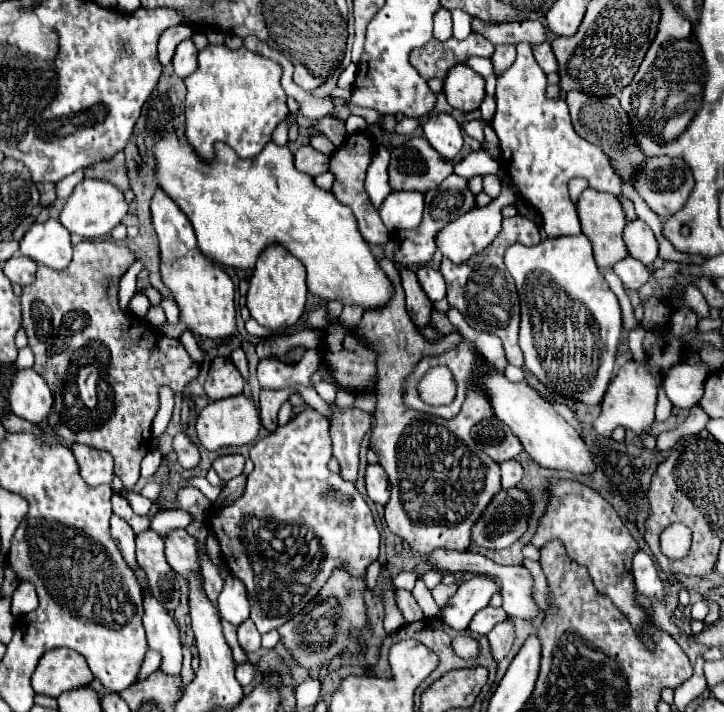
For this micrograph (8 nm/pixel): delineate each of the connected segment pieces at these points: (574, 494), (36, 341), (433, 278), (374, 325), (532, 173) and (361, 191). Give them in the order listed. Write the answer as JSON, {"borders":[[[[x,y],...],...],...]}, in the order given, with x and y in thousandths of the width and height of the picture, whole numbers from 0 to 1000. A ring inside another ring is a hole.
{"borders":[[[[764,671],[756,674],[756,713],[744,730],[744,742],[733,758],[736,767],[747,770],[758,758],[778,758],[783,778],[802,795],[814,801],[814,809],[819,812],[822,826],[830,834],[838,834],[849,851],[855,851],[860,860],[866,860],[869,871],[874,874],[877,885],[885,890],[885,879],[894,874],[894,860],[888,854],[880,854],[874,846],[877,817],[872,806],[872,787],[877,775],[883,772],[880,761],[869,750],[869,744],[860,739],[858,728],[849,725],[847,711],[833,702],[819,685],[797,677],[797,674],[778,674]]],[[[117,337],[101,346],[101,365],[90,379],[54,374],[46,399],[29,410],[30,461],[48,497],[48,520],[59,525],[73,551],[73,573],[68,579],[68,601],[90,624],[120,624],[145,632],[159,646],[159,666],[173,685],[192,674],[195,646],[209,635],[209,593],[220,576],[220,545],[231,542],[242,553],[253,551],[261,537],[275,528],[275,514],[256,494],[244,475],[214,469],[214,461],[184,441],[173,441],[164,430],[164,393],[186,368],[186,357],[151,337]]],[[[593,371],[581,374],[576,379],[576,390],[579,390],[579,396],[581,396],[581,402],[584,402],[584,407],[587,407],[587,413],[593,416],[595,424],[604,424],[615,416],[615,393],[606,385],[606,379],[595,376]]],[[[529,360],[523,374],[540,393],[543,413],[535,427],[504,435],[493,463],[504,475],[526,478],[523,492],[529,492],[529,508],[523,508],[523,548],[518,548],[521,570],[515,579],[512,629],[523,640],[523,652],[535,663],[540,680],[532,733],[543,750],[554,753],[576,775],[593,778],[604,770],[640,775],[648,770],[651,739],[692,688],[689,652],[667,638],[667,632],[656,632],[648,612],[651,598],[681,584],[678,570],[673,570],[673,559],[667,559],[662,548],[651,548],[634,584],[623,590],[562,576],[557,570],[557,531],[570,520],[570,511],[579,508],[584,497],[595,497],[595,492],[617,492],[617,486],[628,486],[634,475],[615,475],[606,483],[593,483],[576,466],[559,435],[559,416],[546,368]]],[[[725,59],[714,62],[711,90],[686,107],[686,154],[678,177],[692,197],[692,230],[698,242],[714,258],[720,278],[747,301],[756,331],[794,331],[802,326],[802,316],[794,285],[783,270],[783,256],[794,247],[808,247],[816,264],[849,275],[858,270],[858,256],[836,213],[791,183],[780,140],[753,138],[753,121],[753,101],[739,87],[733,65]]],[[[493,185],[493,188],[485,188],[474,205],[468,205],[460,216],[457,216],[457,228],[454,228],[454,242],[463,247],[463,256],[460,256],[460,275],[482,289],[493,306],[493,315],[496,315],[496,326],[499,331],[510,340],[510,343],[532,343],[537,337],[537,326],[535,320],[529,317],[521,295],[515,292],[504,264],[501,264],[501,253],[504,253],[504,242],[507,242],[507,233],[512,228],[512,216],[515,216],[515,199],[512,194],[507,194],[504,185]]]]}

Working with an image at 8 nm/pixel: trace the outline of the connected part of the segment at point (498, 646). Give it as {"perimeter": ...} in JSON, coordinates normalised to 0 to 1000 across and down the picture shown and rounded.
{"perimeter":[[[698,871],[698,874],[686,876],[686,879],[673,890],[673,896],[675,896],[675,902],[678,902],[681,924],[684,924],[686,930],[692,930],[692,927],[700,921],[700,916],[706,913],[706,907],[709,907],[709,879],[706,879],[706,874]]]}

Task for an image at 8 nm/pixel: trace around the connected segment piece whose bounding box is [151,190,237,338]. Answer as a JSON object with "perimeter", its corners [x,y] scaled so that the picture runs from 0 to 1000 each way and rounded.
{"perimeter":[[[222,267],[214,270],[209,281],[209,309],[220,334],[222,368],[220,382],[225,399],[242,416],[242,424],[250,435],[250,452],[244,458],[228,455],[220,463],[231,472],[247,472],[253,463],[264,463],[278,475],[316,475],[325,469],[325,433],[322,433],[322,396],[308,379],[308,374],[286,365],[269,337],[269,326],[258,303],[247,295],[244,287],[231,278]]]}

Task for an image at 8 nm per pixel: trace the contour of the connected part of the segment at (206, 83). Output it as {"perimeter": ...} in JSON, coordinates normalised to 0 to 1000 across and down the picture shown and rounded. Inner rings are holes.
{"perimeter":[[[286,62],[275,73],[275,93],[256,110],[256,191],[269,213],[291,225],[294,202],[311,199],[333,222],[352,222],[369,199],[374,199],[377,183],[396,166],[396,132],[388,121],[391,96],[338,67],[319,70],[314,65]]]}

